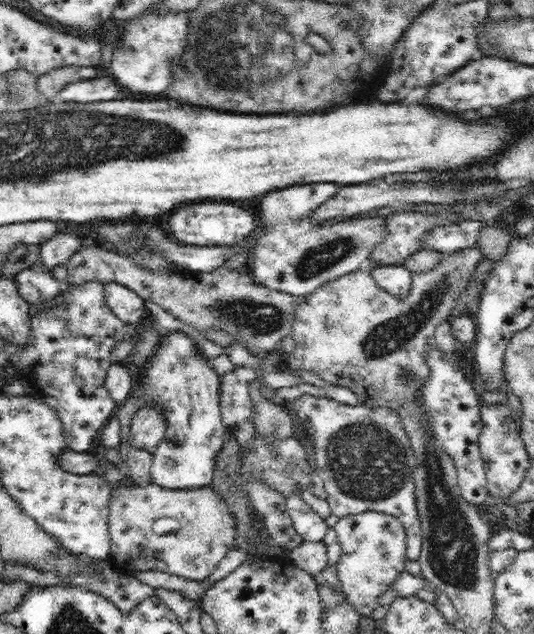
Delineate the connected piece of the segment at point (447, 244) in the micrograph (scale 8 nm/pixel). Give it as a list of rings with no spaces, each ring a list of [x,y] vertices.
[[[461,219],[450,225],[438,225],[430,229],[422,249],[454,253],[466,247],[474,247],[482,227],[482,222],[470,219]]]

